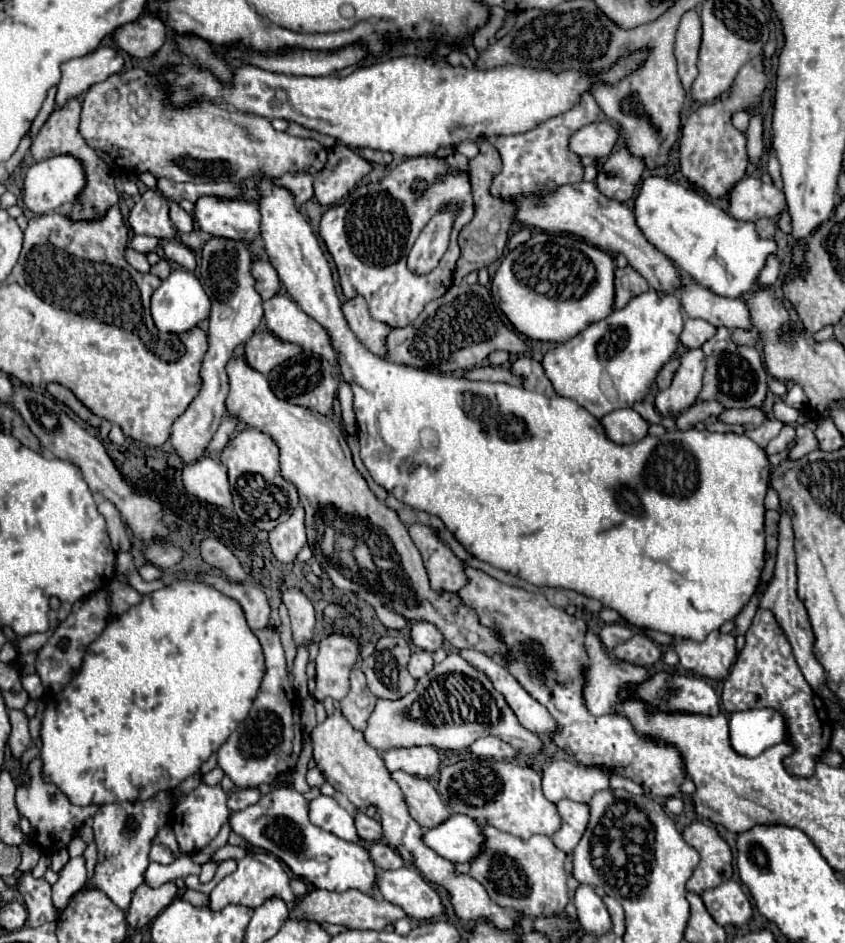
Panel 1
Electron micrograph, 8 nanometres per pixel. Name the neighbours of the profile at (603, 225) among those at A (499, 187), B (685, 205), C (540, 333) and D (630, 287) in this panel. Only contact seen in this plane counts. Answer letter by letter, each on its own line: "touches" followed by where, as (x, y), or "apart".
A: touches (548, 193)
B: touches (653, 244)
C: touches (576, 237)
D: touches (640, 274)

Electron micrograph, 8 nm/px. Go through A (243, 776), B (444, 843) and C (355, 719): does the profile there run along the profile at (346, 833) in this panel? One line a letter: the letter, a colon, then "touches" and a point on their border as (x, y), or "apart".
A: apart
B: apart
C: apart

